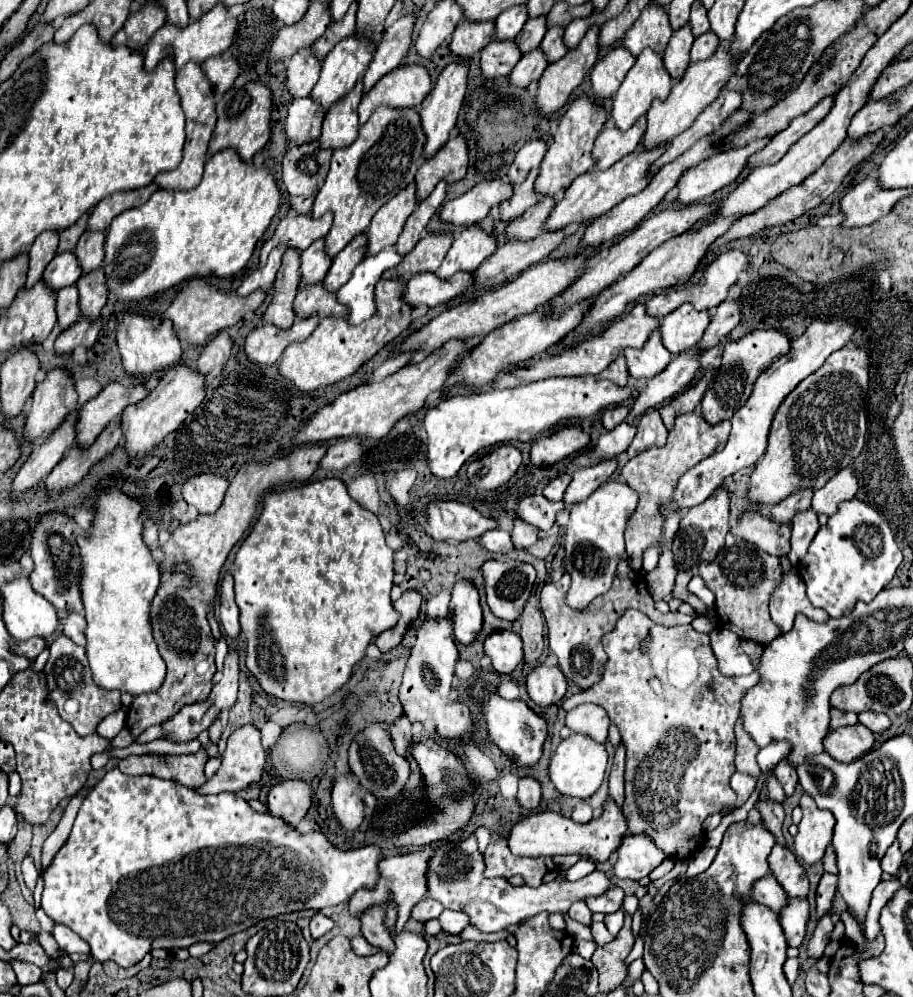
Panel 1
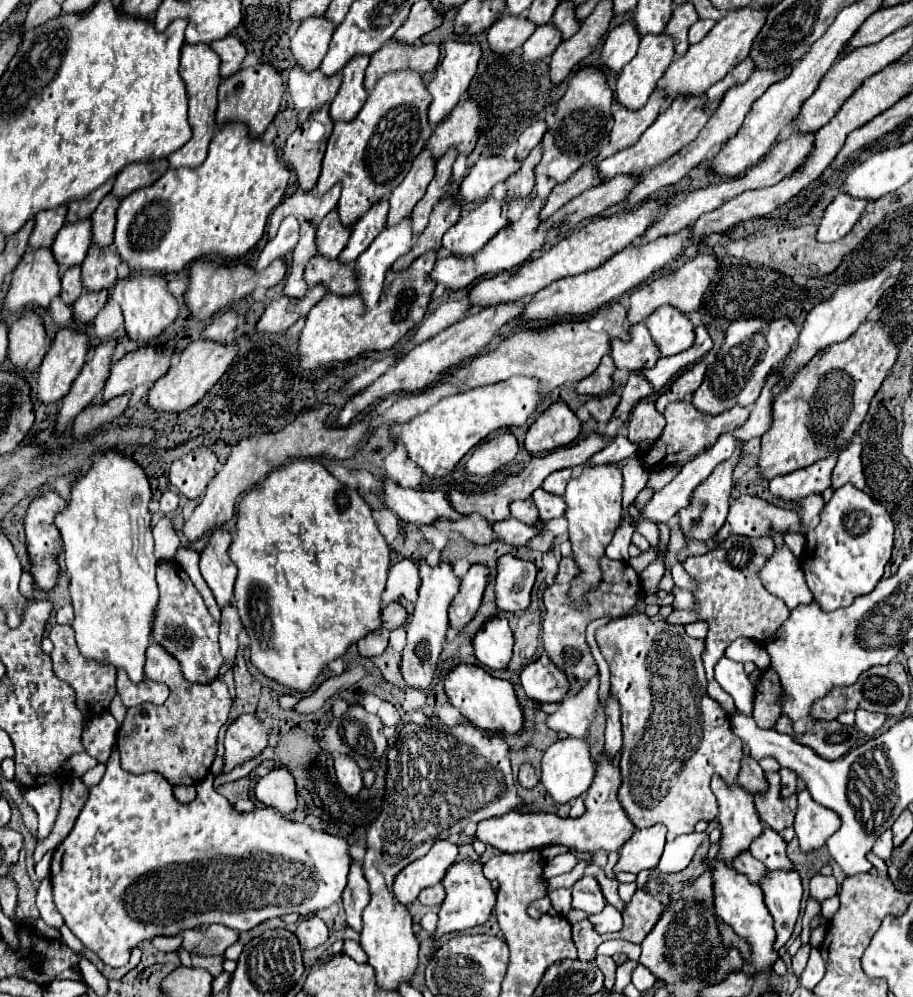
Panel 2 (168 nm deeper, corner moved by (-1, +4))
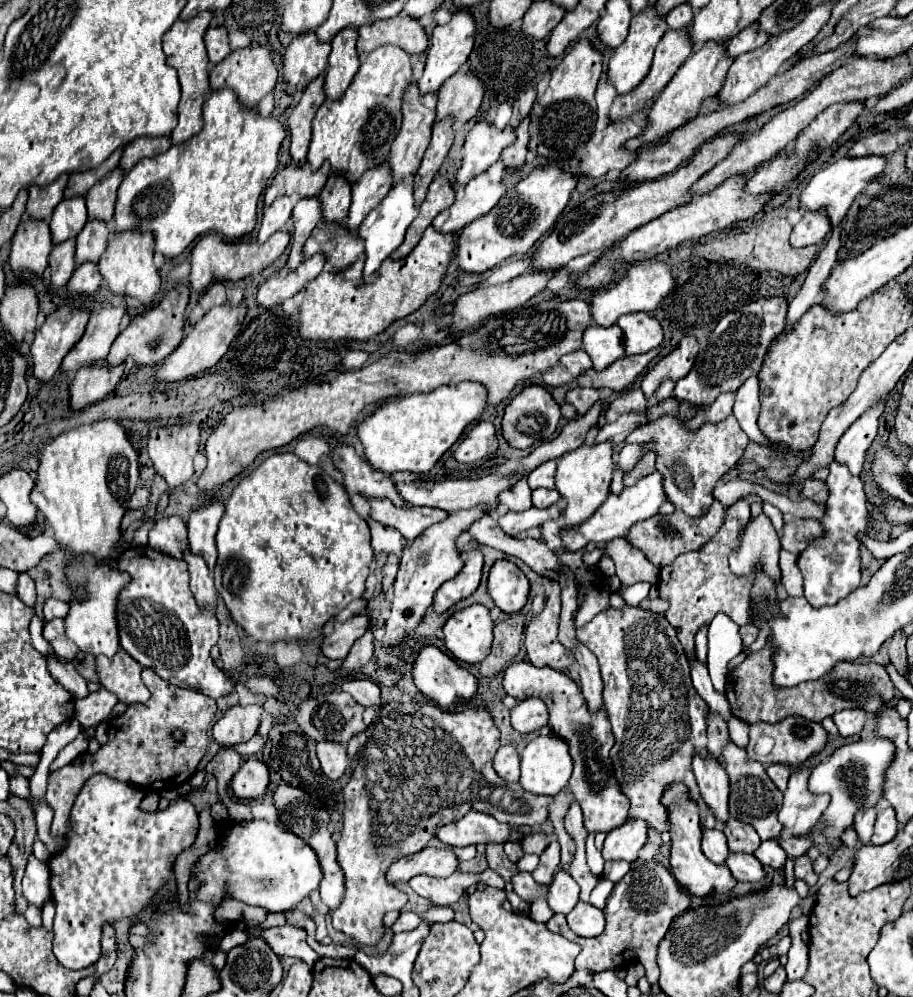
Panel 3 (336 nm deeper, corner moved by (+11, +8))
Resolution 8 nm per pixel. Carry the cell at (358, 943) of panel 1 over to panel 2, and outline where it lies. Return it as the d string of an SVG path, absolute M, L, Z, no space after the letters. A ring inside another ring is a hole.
M345 940L343 954L347 954L349 958L353 958L353 960L359 962L359 964L361 964L361 962L367 962L367 956L365 956L361 944L359 944L359 942L353 942L353 940Z

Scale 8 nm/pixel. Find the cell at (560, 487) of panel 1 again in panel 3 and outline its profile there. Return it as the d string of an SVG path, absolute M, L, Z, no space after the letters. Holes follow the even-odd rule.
M547 460L541 466L537 466L527 476L531 490L535 490L535 488L555 488L555 470L557 470L557 462L555 460Z

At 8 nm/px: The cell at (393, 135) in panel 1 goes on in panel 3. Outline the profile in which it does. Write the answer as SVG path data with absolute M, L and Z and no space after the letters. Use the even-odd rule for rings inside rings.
M381 46L369 56L363 56L359 72L345 96L337 102L325 100L313 118L313 140L307 154L311 170L319 170L327 160L333 172L343 174L349 184L355 184L369 168L383 166L393 140L401 132L401 102L411 78L409 54L397 46Z

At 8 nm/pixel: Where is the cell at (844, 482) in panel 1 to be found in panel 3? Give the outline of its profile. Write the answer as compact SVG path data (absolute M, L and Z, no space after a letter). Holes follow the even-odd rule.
M885 400L881 404L873 406L869 412L865 412L861 418L857 418L849 430L841 436L835 448L835 460L839 464L845 464L853 476L859 476L865 460L865 452L871 446L873 438L877 436L879 428L879 416L883 412Z

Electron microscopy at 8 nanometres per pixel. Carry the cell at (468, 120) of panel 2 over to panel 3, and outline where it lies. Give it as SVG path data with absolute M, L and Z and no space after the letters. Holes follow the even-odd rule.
M469 72L455 74L441 86L437 96L439 96L439 102L437 102L435 122L449 118L449 116L455 120L467 122L473 116L477 116L479 104L483 100L483 86L479 78Z

